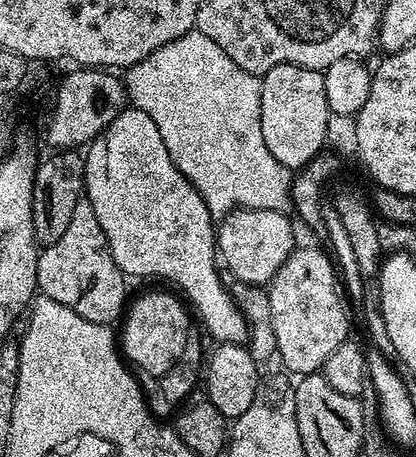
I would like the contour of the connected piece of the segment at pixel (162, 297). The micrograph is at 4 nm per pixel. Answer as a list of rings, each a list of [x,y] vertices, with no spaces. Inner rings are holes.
[[[145,293],[134,305],[132,302],[128,306],[120,326],[121,333],[119,329],[119,345],[130,366],[151,371],[151,375],[161,378],[169,370],[171,363],[175,363],[175,359],[183,355],[191,325],[190,310],[182,305],[169,293]]]

